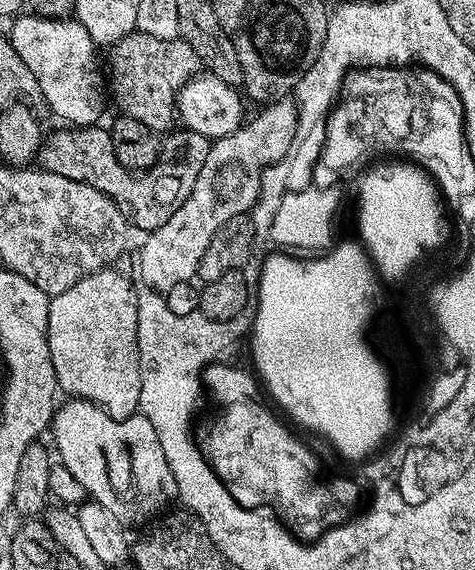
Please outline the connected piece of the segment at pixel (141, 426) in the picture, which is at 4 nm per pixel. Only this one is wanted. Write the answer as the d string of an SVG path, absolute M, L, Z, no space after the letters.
M71 398L64 406L62 403L56 409L49 434L55 437L54 453L58 461L62 462L84 486L90 501L101 504L105 512L113 512L118 522L146 523L154 519L167 506L165 504L170 498L176 497L173 468L169 468L169 460L165 460L165 452L161 452L161 440L157 440L157 432L153 429L153 424L149 424L149 420L143 414L136 412L118 422L116 418L110 418L100 406L94 406L84 398Z

